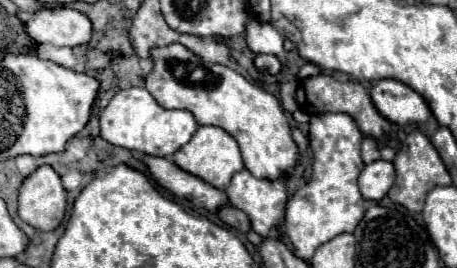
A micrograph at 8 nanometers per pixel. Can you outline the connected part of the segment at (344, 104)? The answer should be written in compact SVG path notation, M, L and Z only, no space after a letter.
M319 73L319 75L309 77L309 79L301 79L297 85L297 103L299 103L299 109L309 113L309 115L347 113L353 117L359 131L365 137L373 137L375 141L383 139L385 133L389 133L389 129L391 129L391 123L379 115L379 111L371 103L369 91L359 81L341 83L341 81L335 81L331 75L325 75L325 73Z

